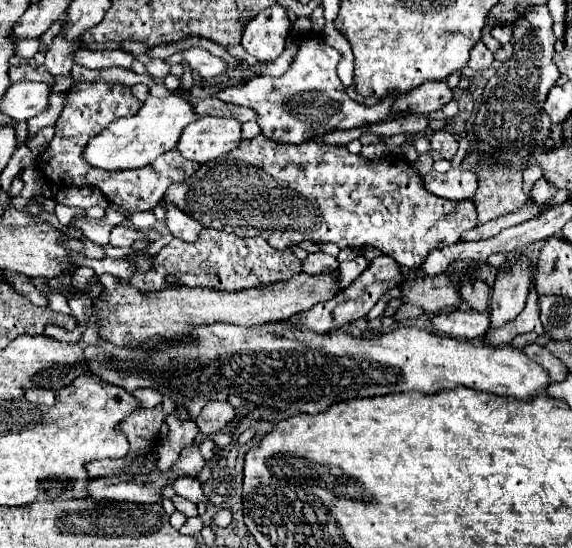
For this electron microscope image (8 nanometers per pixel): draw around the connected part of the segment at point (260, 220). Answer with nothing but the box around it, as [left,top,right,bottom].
[165,135,477,269]

